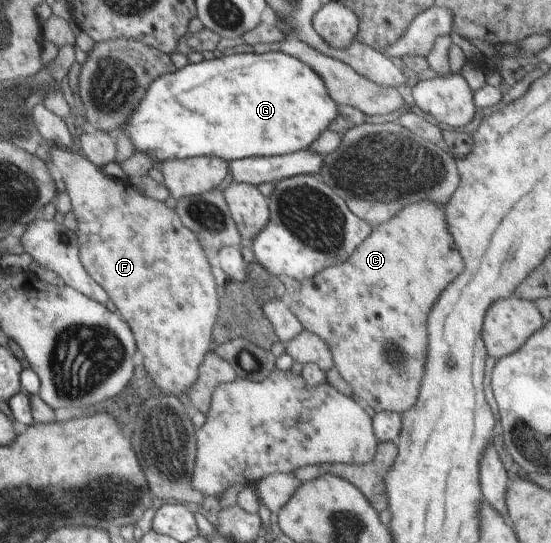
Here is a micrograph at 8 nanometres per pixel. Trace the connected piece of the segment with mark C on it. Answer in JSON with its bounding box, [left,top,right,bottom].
[287,201,462,414]

